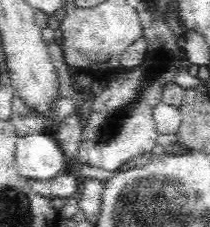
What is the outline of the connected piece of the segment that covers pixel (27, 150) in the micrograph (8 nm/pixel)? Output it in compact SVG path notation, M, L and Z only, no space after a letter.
M32 134L18 138L16 166L28 180L50 182L68 170L68 158L52 134Z

